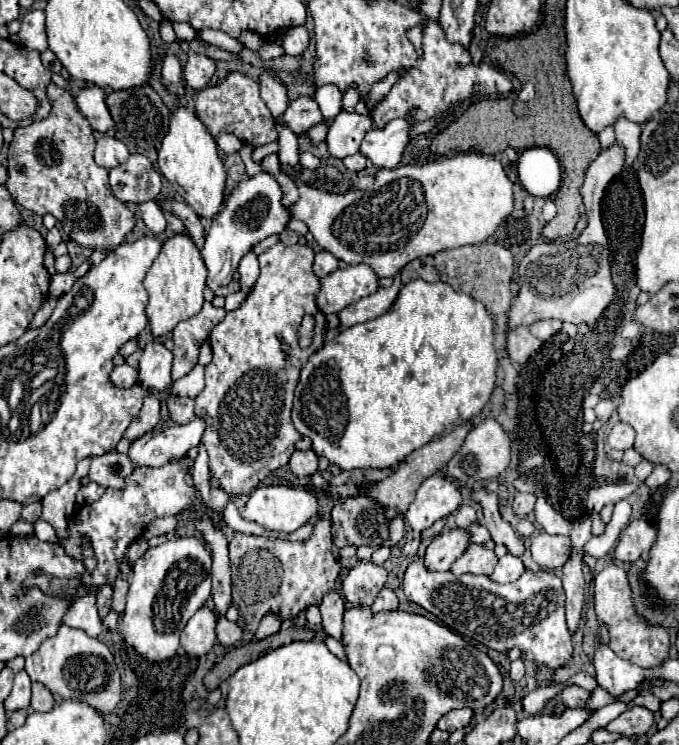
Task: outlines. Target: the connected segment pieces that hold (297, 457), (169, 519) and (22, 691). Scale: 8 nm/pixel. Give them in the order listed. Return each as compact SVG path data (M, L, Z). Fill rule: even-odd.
M296 450L292 456L290 456L290 462L288 462L290 470L296 474L296 476L312 476L314 472L318 472L318 458L312 450Z
M164 516L164 518L156 518L152 520L152 524L148 524L148 528L144 530L146 538L152 536L164 536L168 532L172 532L176 528L176 518L174 516Z
M26 670L18 672L14 678L14 688L10 692L10 696L4 700L6 712L12 714L14 710L22 710L30 706L30 678L26 674Z

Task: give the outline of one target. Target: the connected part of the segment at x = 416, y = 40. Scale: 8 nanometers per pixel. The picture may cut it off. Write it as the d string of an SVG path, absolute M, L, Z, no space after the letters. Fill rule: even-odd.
M422 24L412 26L412 28L408 28L408 32L406 32L406 36L408 36L410 42L414 44L418 56L422 56L422 32L424 32L424 26L422 26Z

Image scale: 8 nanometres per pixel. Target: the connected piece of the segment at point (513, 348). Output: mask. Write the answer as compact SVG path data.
M516 326L512 330L508 330L508 354L512 358L512 362L524 364L538 348L540 348L540 340L536 336L530 334L530 330L526 326Z

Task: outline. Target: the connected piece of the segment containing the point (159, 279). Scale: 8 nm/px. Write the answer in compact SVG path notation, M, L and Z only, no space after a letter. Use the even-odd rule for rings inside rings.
M172 234L170 238L164 240L158 258L154 260L154 264L148 270L146 280L144 280L146 292L150 296L146 316L148 316L148 322L152 326L154 338L170 334L178 322L188 320L200 312L200 308L204 304L202 292L206 286L206 274L208 272L206 272L204 260L200 256L200 250L196 248L196 244L190 236Z

